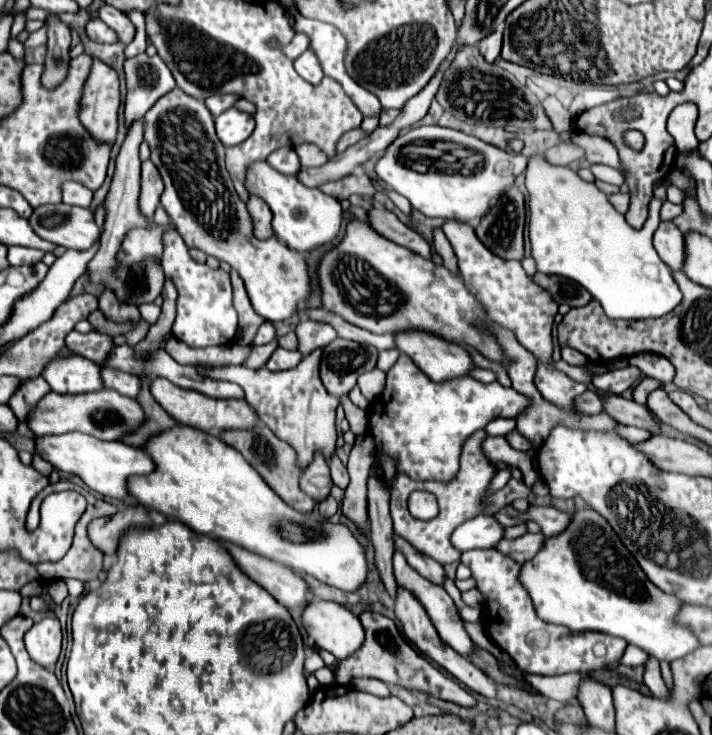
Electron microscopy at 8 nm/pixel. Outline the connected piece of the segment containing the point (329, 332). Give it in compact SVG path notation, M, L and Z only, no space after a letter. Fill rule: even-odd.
M302 320L296 326L296 336L298 336L298 350L304 356L308 356L310 352L314 352L318 348L324 348L334 338L338 338L332 324L316 322L316 320Z

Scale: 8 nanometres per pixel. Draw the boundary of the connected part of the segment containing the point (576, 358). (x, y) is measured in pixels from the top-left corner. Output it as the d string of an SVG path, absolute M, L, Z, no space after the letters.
M564 348L562 350L562 358L568 362L568 364L574 364L574 366L586 366L588 360L586 356L582 356L582 352L574 350L574 348Z

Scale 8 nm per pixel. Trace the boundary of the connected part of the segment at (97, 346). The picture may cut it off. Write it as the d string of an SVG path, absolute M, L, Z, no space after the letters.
M72 330L68 336L66 336L66 346L74 352L78 352L80 356L96 362L96 364L102 364L102 360L106 360L106 352L110 352L110 348L114 346L112 344L112 338L102 334L102 332L90 332L90 334L82 334L78 330Z

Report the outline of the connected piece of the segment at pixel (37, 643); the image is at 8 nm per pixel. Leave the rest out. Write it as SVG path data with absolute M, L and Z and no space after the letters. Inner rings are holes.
M46 616L40 622L36 622L24 636L26 650L30 658L44 666L44 668L54 668L58 656L60 656L60 646L62 646L62 630L60 622L56 616Z

